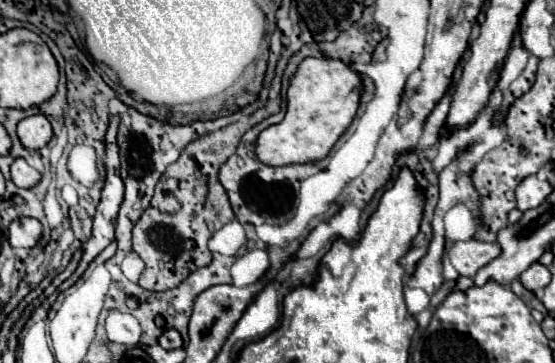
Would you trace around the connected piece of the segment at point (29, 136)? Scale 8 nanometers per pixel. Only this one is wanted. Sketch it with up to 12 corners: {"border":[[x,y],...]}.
{"border":[[45,115],[19,121],[17,135],[25,149],[41,149],[53,137]]}

